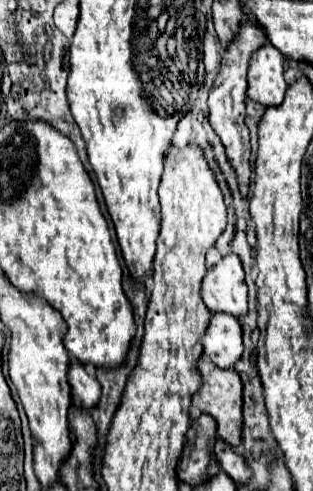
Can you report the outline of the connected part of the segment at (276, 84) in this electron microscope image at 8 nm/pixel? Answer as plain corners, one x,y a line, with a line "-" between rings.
262,45
250,55
248,97
274,107
284,101
288,83
284,79
284,57
274,45

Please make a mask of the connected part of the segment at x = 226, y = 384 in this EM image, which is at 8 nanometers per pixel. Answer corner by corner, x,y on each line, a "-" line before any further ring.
206,357
200,359
198,369
202,373
202,387
192,397
192,405
196,405
202,413
212,415
218,421
218,437
220,439
224,439
232,447
240,449
242,447
242,431
244,431
244,421
242,421
242,405
244,405
242,391
244,391
244,385
242,385
242,379
240,379
238,371
220,369

